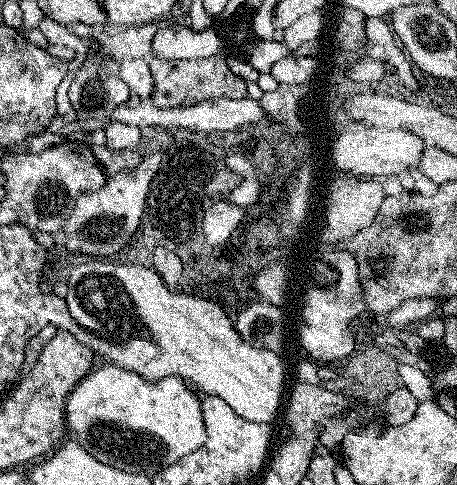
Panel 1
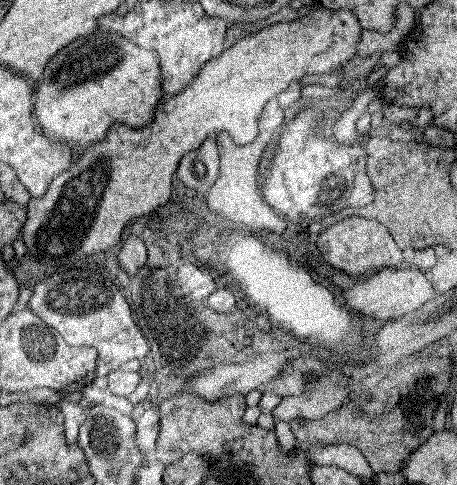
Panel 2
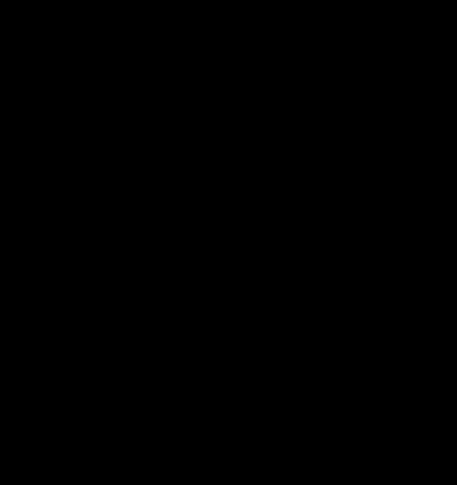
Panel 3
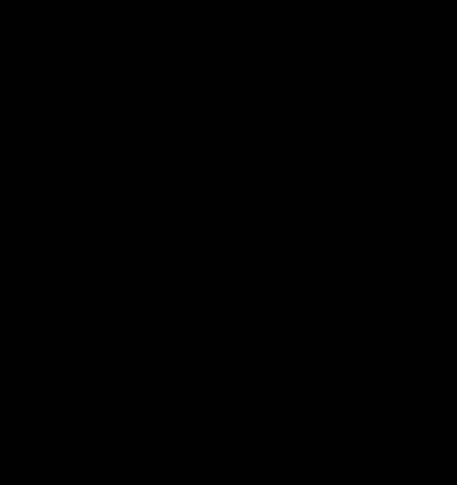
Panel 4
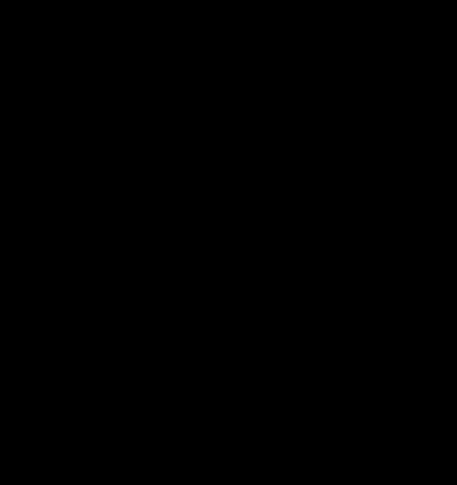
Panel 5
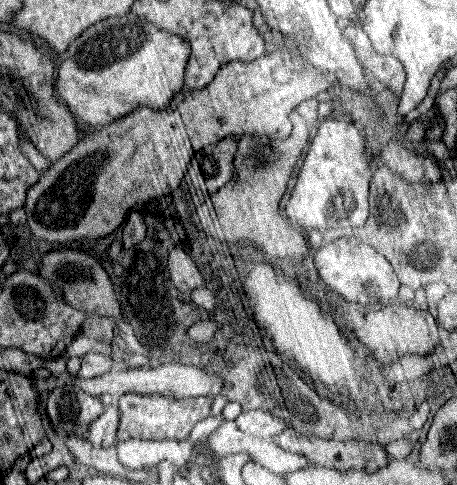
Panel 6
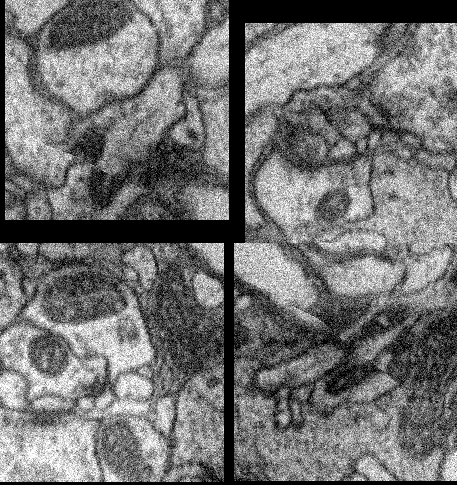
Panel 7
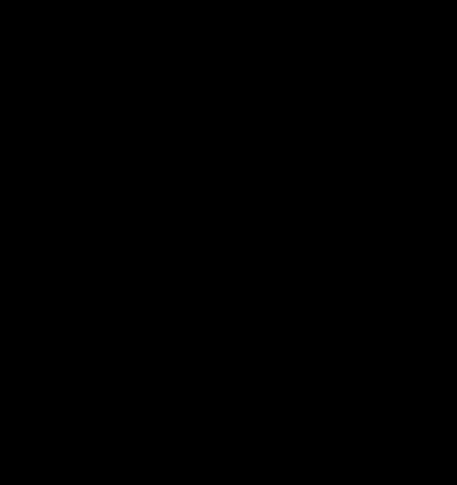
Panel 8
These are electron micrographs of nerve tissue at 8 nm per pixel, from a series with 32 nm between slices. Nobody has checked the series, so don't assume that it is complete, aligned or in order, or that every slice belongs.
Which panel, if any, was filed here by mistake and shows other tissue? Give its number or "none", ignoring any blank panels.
none

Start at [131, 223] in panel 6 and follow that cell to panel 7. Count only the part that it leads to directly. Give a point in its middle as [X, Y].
[142, 261]

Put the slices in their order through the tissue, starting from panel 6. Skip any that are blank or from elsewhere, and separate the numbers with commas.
6, 1, 2, 7

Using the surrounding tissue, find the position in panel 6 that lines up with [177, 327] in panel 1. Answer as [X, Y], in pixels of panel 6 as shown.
[137, 170]

